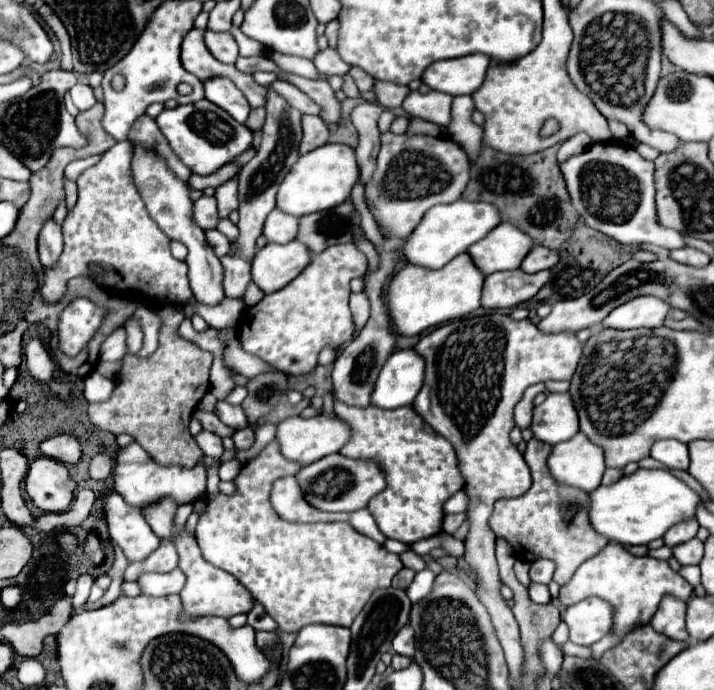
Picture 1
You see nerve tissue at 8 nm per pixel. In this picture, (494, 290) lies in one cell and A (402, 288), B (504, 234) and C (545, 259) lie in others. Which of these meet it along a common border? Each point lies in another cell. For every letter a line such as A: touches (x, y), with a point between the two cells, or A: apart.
A: touches (481, 292)
B: touches (502, 270)
C: touches (532, 273)

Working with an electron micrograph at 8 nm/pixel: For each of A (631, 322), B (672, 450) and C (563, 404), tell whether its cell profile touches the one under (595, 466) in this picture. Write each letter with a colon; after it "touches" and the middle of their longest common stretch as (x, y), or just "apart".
A: apart
B: apart
C: touches (565, 440)

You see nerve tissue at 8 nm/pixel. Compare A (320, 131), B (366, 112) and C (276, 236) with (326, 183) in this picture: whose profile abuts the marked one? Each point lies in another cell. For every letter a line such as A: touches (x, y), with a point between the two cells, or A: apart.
A: touches (314, 148)
B: touches (357, 163)
C: touches (286, 212)

